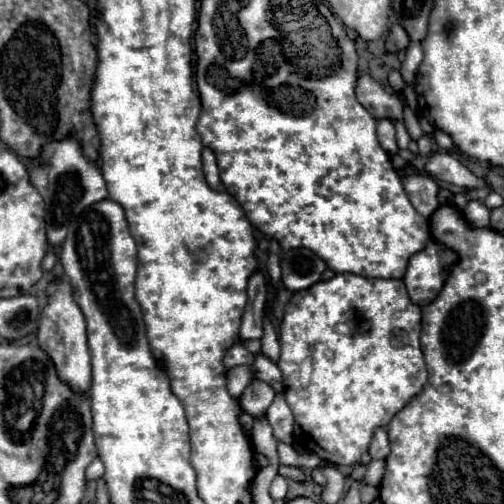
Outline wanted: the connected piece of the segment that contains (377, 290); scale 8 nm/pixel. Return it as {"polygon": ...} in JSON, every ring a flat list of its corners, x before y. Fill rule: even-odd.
{"polygon":[[335,274,331,280,327,282,317,282,313,284,309,290,301,290,295,292,291,296,291,300,285,304,285,316,283,316,283,324,281,324,281,334,279,334,279,342,281,342,281,358,279,358,279,370,283,372,283,382,285,382,285,400,295,416,295,426,297,426,297,442,315,442,315,444,299,444,303,450,309,450,313,454,317,454,319,458,333,462,333,464,341,464,341,466,351,466,357,464,361,460,361,454,367,452,369,442,373,432,379,426,387,426,391,422,391,418,413,398,421,392,423,384,427,382,427,368,425,368,425,360,423,360,423,352,421,350,420,334,421,334,421,308,417,304,411,302,403,280,385,280,385,278,367,278,367,276,357,276,357,274],[305,358,313,358,313,372,309,376,309,382,301,382,299,378,299,368,303,364]]}

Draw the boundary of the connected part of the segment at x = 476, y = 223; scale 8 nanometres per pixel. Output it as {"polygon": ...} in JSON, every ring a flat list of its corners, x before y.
{"polygon":[[469,202,467,204,465,220,473,228,491,228,491,224,489,224,489,208,485,208,481,202]]}

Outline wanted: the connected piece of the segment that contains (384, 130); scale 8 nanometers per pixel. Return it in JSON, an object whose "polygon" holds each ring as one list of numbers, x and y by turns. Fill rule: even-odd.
{"polygon":[[379,120,377,122,377,138,381,142,381,146,389,152,389,154,397,154,397,142,395,142,395,126,391,120]]}

